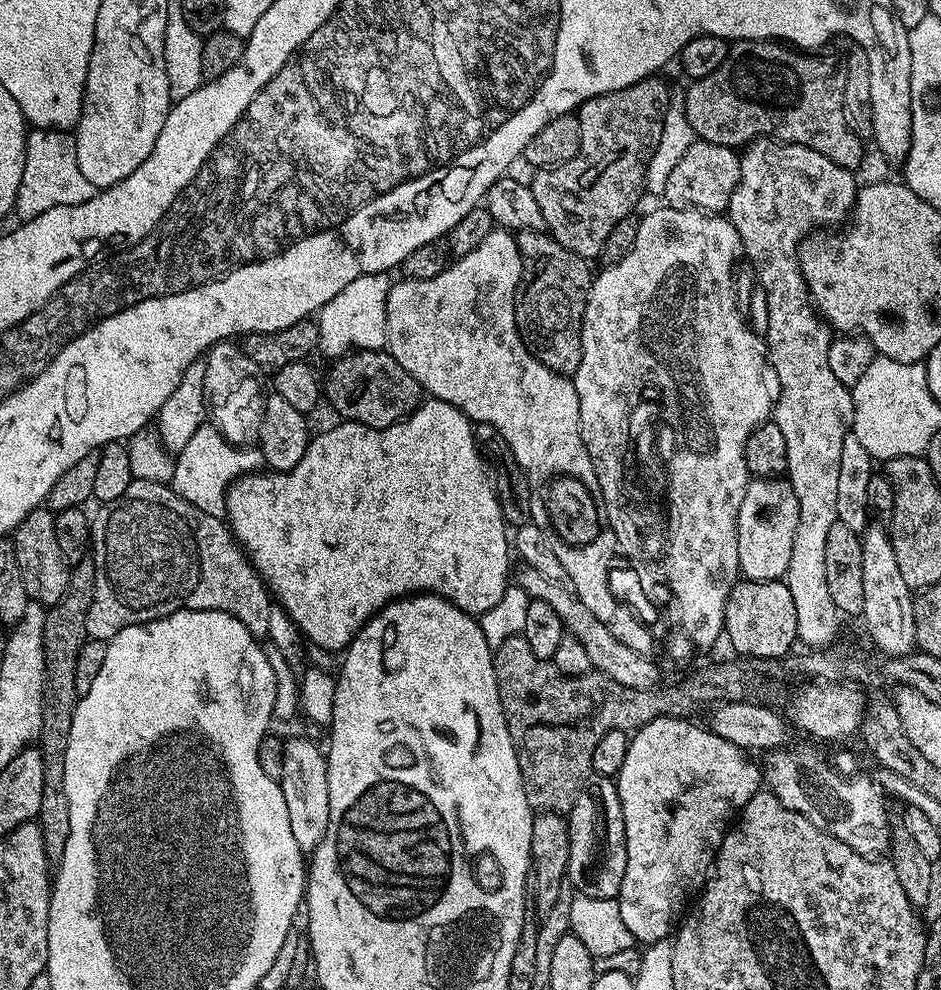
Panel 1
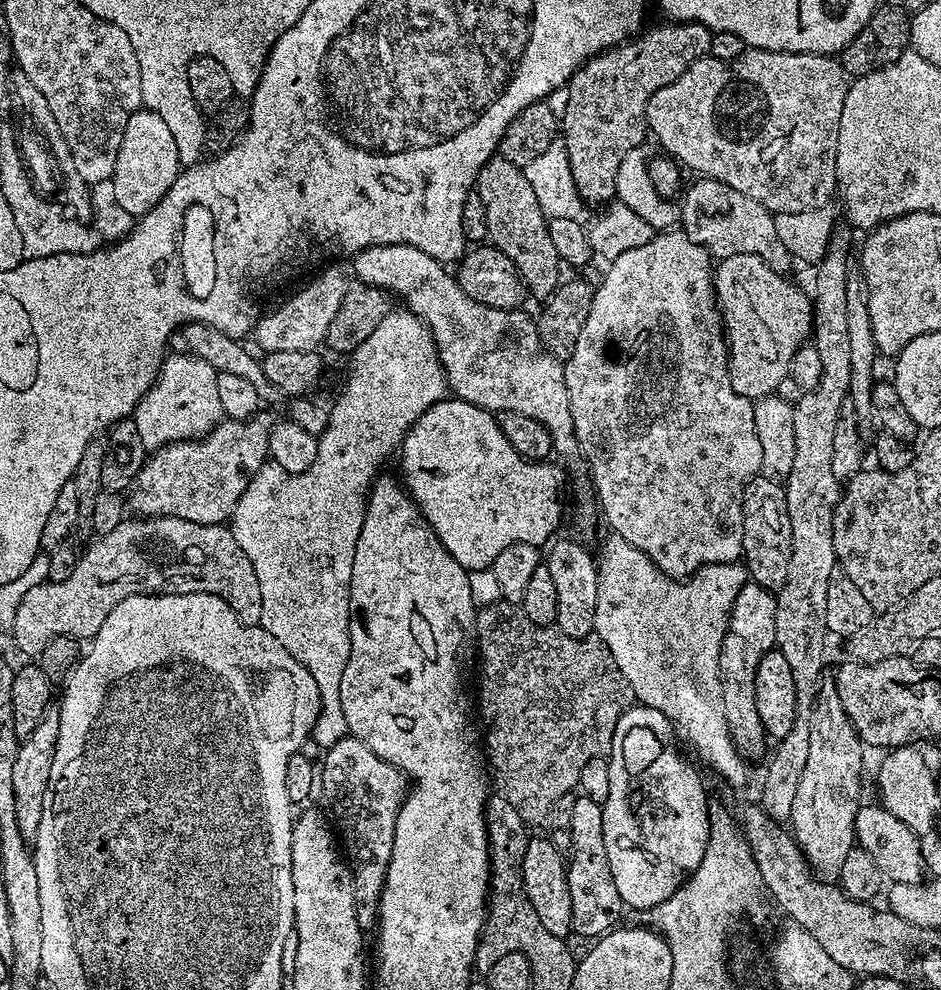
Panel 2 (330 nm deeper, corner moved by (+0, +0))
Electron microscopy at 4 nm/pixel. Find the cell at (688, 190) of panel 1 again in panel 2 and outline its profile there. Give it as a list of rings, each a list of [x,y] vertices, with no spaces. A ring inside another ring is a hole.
[[[696,178],[687,188],[688,185],[682,192],[684,201],[678,204],[685,236],[708,249],[713,257],[723,258],[736,252],[745,252],[762,258],[776,272],[791,273],[794,259],[779,241],[774,228],[774,215],[766,206],[754,202],[754,198],[746,198],[746,194],[738,194],[738,190],[717,180]]]

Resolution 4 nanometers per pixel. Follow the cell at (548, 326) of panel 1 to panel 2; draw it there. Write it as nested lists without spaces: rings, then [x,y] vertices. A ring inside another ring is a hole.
[[[491,156],[476,175],[474,190],[484,203],[487,239],[491,247],[501,248],[510,262],[514,262],[516,273],[529,297],[551,296],[562,280],[562,261],[554,250],[554,242],[550,242],[548,220],[542,206],[538,206],[538,197],[534,195],[530,182],[526,182],[524,169],[514,166],[514,162],[510,162],[507,156]]]

